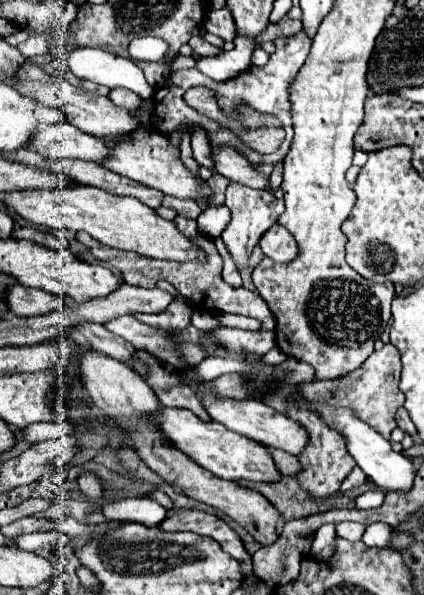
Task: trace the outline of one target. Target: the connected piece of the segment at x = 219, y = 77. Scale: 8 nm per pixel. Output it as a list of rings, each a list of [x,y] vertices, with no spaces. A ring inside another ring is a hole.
[[[238,32],[233,43],[236,45],[234,51],[218,55],[218,57],[202,57],[202,59],[198,59],[196,69],[214,81],[228,81],[228,79],[240,75],[242,71],[246,71],[246,67],[250,65],[250,55],[252,55],[254,43],[244,41],[244,37],[240,37]]]

